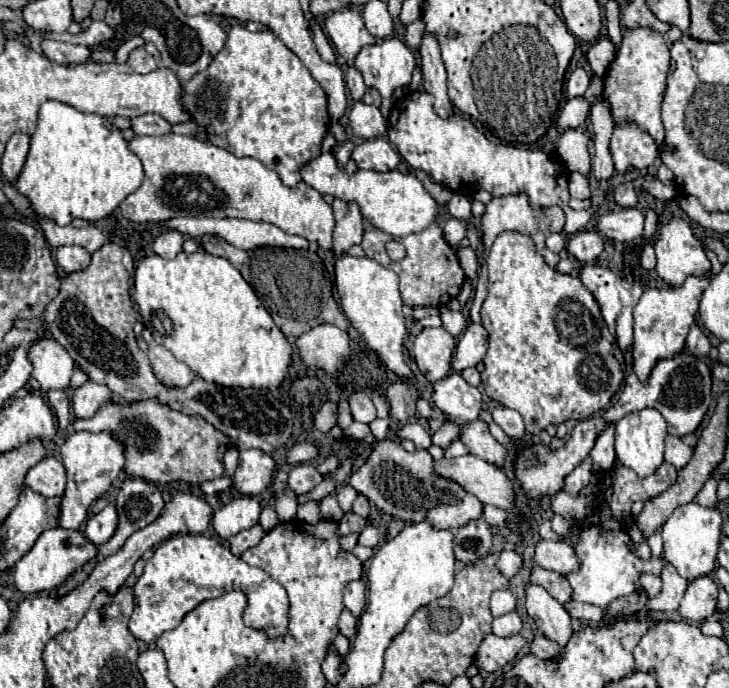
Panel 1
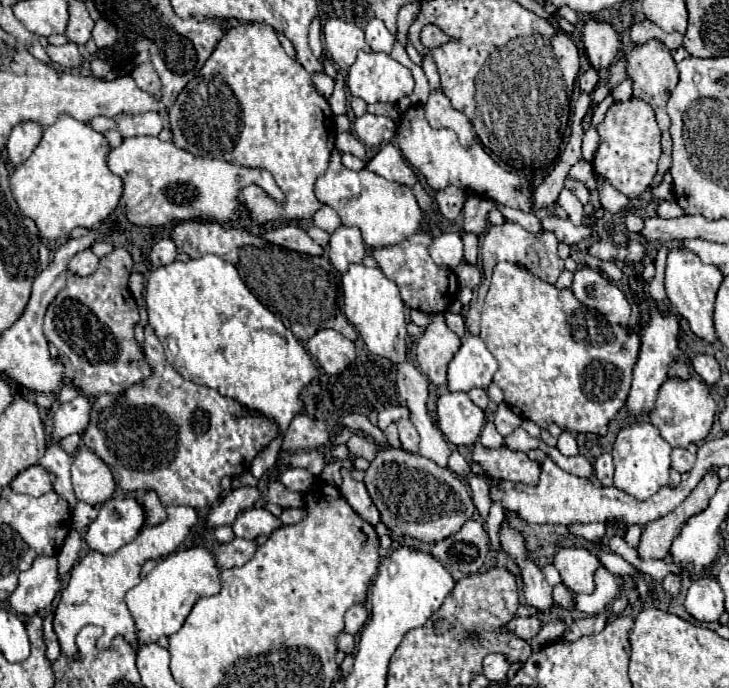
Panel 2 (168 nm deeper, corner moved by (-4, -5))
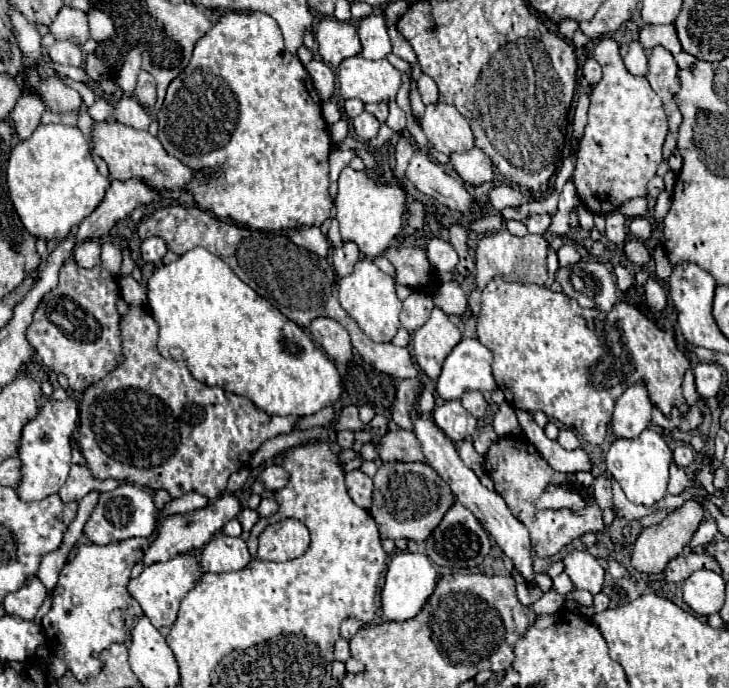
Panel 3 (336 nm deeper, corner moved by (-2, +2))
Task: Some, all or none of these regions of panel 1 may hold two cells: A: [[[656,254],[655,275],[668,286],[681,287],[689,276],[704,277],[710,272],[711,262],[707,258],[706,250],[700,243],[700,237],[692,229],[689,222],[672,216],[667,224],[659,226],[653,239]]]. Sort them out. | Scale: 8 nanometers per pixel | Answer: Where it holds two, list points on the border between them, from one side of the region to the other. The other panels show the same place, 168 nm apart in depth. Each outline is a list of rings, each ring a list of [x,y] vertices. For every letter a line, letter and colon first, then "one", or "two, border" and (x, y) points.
A: one

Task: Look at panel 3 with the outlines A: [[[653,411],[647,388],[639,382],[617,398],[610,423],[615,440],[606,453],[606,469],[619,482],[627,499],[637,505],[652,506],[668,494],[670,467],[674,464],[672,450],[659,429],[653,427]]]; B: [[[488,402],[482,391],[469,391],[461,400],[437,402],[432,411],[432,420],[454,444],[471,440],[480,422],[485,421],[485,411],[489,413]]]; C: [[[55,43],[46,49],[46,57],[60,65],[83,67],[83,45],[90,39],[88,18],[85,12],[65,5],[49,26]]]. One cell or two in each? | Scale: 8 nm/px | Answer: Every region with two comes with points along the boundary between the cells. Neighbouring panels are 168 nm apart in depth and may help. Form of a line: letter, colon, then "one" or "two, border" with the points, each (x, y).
A: two, border (652, 427), (645, 428), (635, 438), (615, 438)
B: two, border (460, 400), (460, 404), (480, 421)
C: two, border (55, 40), (70, 40), (82, 47)

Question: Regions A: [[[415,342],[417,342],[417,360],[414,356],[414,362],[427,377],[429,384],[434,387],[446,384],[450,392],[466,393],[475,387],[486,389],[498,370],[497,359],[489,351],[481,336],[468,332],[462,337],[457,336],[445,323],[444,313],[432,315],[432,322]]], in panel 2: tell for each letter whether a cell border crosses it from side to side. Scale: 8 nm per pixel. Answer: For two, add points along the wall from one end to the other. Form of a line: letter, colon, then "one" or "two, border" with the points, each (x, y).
A: two, border (460, 337), (460, 345), (447, 366), (446, 383)

